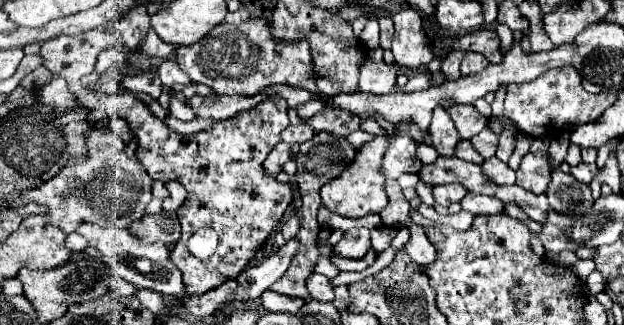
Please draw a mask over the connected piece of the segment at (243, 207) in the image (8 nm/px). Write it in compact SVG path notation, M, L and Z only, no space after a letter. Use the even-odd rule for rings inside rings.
M93 29L73 37L59 35L49 39L41 45L39 53L43 57L43 65L53 75L63 77L77 101L91 111L89 121L95 123L107 117L125 117L133 137L139 139L137 159L145 165L145 171L157 181L179 181L187 189L187 199L181 209L177 209L181 239L175 243L171 257L177 269L181 269L181 277L185 277L183 297L205 293L227 279L241 275L269 233L279 225L291 203L289 183L279 183L261 169L261 163L269 151L281 141L281 131L289 125L289 107L285 99L273 99L239 113L233 119L217 121L209 131L199 131L191 137L173 133L167 125L163 125L163 121L153 117L135 93L127 91L123 95L99 95L81 85L81 77L93 73L97 55L115 43L117 37L111 31ZM203 229L217 233L217 241L193 241L193 235L199 235ZM197 245L201 245L201 255L191 253Z

